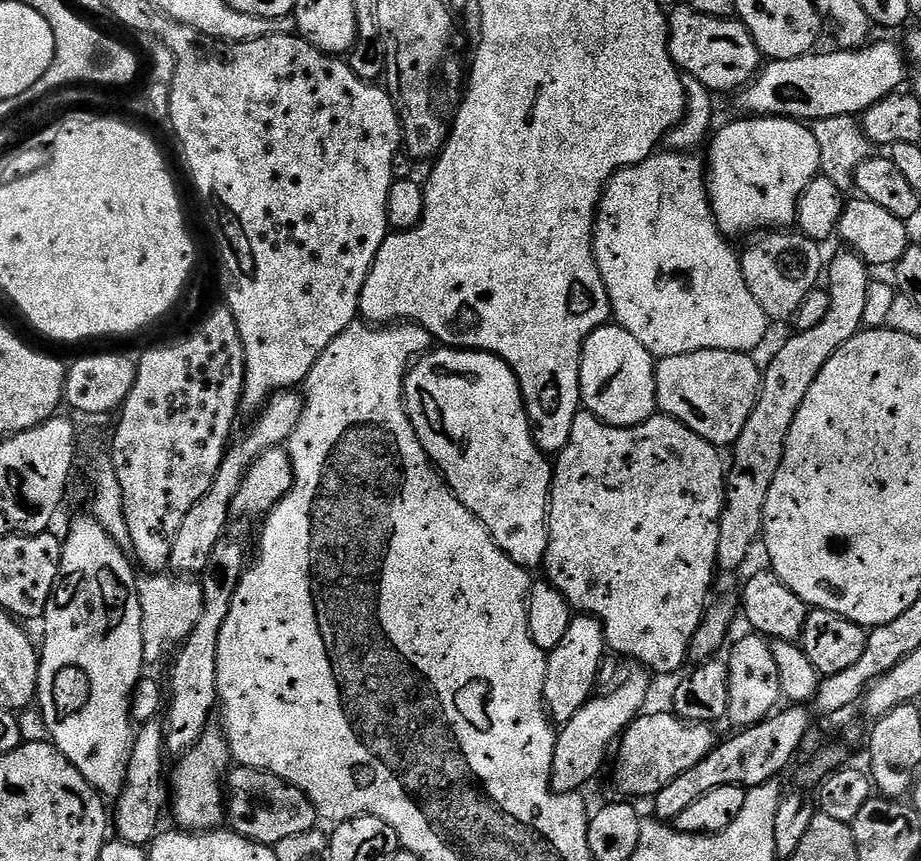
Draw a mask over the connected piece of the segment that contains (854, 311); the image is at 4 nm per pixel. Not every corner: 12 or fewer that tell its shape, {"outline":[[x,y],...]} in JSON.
{"outline":[[830,256],[826,318],[763,369],[731,445],[716,562],[738,571],[814,378],[864,328],[870,265]]}

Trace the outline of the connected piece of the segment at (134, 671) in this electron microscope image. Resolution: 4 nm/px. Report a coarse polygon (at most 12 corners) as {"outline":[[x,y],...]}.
{"outline":[[90,514],[42,617],[38,710],[120,795],[146,668],[137,569]]}

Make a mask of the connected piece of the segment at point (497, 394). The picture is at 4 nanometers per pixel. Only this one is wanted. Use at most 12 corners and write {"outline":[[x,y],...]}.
{"outline":[[437,347],[404,377],[418,442],[518,566],[553,465],[512,367]]}

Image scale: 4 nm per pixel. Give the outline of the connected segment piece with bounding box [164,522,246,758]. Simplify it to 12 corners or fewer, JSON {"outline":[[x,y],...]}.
{"outline":[[236,522],[198,583],[200,617],[179,645],[164,746],[179,758],[218,708],[218,638],[245,567]]}

